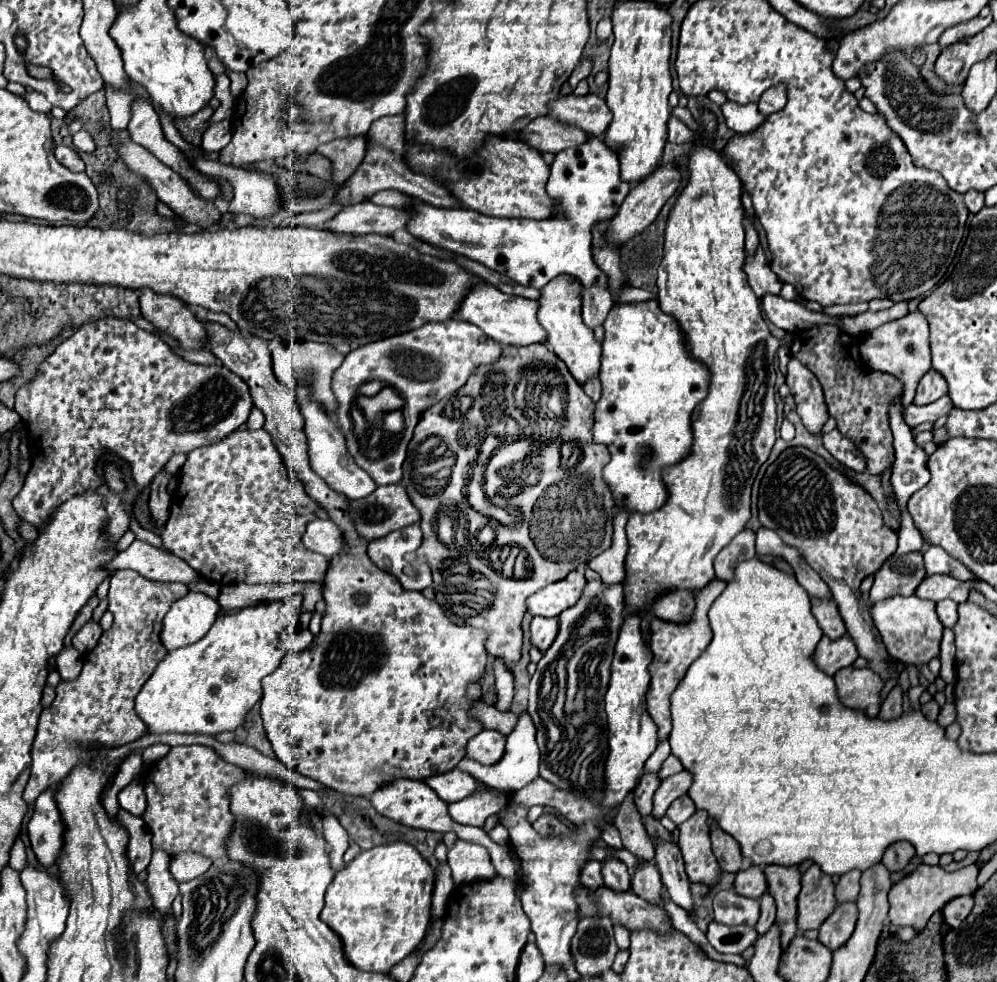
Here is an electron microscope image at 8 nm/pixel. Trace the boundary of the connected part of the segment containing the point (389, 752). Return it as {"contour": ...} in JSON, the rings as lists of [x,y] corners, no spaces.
{"contour":[[[201,320],[203,326],[205,326],[205,332],[209,336],[209,350],[223,362],[223,366],[227,366],[231,372],[235,372],[237,376],[241,376],[247,384],[249,384],[249,390],[251,390],[251,396],[253,396],[253,402],[255,406],[265,414],[265,430],[275,438],[275,444],[279,448],[279,452],[283,454],[287,466],[289,466],[289,472],[293,478],[299,478],[301,482],[305,482],[307,486],[307,492],[317,498],[317,502],[329,512],[331,520],[345,532],[345,552],[337,558],[331,560],[331,568],[329,572],[325,574],[325,602],[327,602],[327,612],[323,616],[323,626],[321,626],[321,632],[315,636],[313,644],[305,650],[305,652],[295,652],[295,654],[287,654],[281,664],[277,666],[275,672],[267,674],[261,684],[263,684],[263,700],[261,700],[261,718],[263,718],[263,726],[265,726],[265,732],[267,732],[267,738],[277,754],[277,758],[281,762],[285,762],[293,772],[299,772],[299,774],[305,774],[337,792],[347,792],[347,790],[363,790],[363,792],[349,792],[349,794],[355,794],[355,796],[369,796],[373,790],[377,790],[381,784],[387,784],[391,780],[397,780],[397,778],[413,778],[413,780],[425,780],[427,776],[431,774],[439,774],[439,772],[447,772],[451,768],[457,766],[457,762],[465,756],[465,744],[469,740],[469,736],[475,736],[477,732],[481,732],[481,724],[477,718],[473,718],[469,714],[469,706],[471,706],[471,700],[465,698],[465,686],[467,682],[471,680],[479,680],[479,676],[483,674],[485,670],[485,664],[487,664],[487,652],[485,652],[485,632],[481,632],[479,628],[473,628],[469,624],[455,624],[451,622],[445,612],[441,610],[441,606],[435,602],[435,600],[429,600],[425,598],[421,592],[415,592],[415,590],[405,590],[397,578],[389,576],[389,572],[383,572],[381,568],[377,568],[369,556],[367,556],[367,542],[361,540],[361,536],[357,536],[357,532],[353,532],[353,524],[349,524],[349,520],[345,520],[345,506],[347,506],[347,498],[339,492],[335,492],[333,488],[329,488],[309,466],[309,458],[307,458],[307,440],[305,440],[305,434],[303,434],[303,416],[301,412],[297,412],[297,402],[293,400],[293,396],[287,392],[287,388],[277,382],[275,374],[273,374],[273,364],[271,364],[271,352],[267,350],[267,342],[261,340],[261,338],[255,338],[255,336],[249,336],[247,338],[247,348],[249,352],[253,354],[249,362],[241,362],[239,358],[235,356],[229,356],[227,354],[227,344],[229,340],[235,336],[235,332],[227,330],[225,326],[221,324],[215,324],[215,322],[209,322],[209,320]]]}

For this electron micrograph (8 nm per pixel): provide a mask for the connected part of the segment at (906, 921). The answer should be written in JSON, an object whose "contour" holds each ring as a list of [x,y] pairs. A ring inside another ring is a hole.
{"contour":[[[919,864],[911,874],[903,876],[893,888],[889,890],[889,922],[893,926],[913,926],[917,930],[923,930],[927,920],[943,908],[945,902],[949,902],[953,896],[961,894],[973,894],[977,890],[977,872],[979,866],[971,864],[955,872],[945,872],[941,866],[927,866]]]}

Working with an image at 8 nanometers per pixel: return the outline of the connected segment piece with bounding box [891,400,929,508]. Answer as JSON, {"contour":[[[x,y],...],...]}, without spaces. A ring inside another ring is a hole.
{"contour":[[[897,400],[891,412],[891,430],[895,436],[893,488],[897,492],[897,500],[901,500],[901,508],[907,508],[909,496],[929,482],[929,456],[923,448],[915,444],[911,428],[905,424],[903,416],[899,414],[899,408],[901,404]]]}

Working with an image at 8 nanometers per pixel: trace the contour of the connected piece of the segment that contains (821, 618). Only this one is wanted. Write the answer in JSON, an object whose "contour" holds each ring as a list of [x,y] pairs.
{"contour":[[[813,600],[813,616],[817,618],[823,634],[831,640],[839,640],[847,632],[845,622],[833,600]]]}

